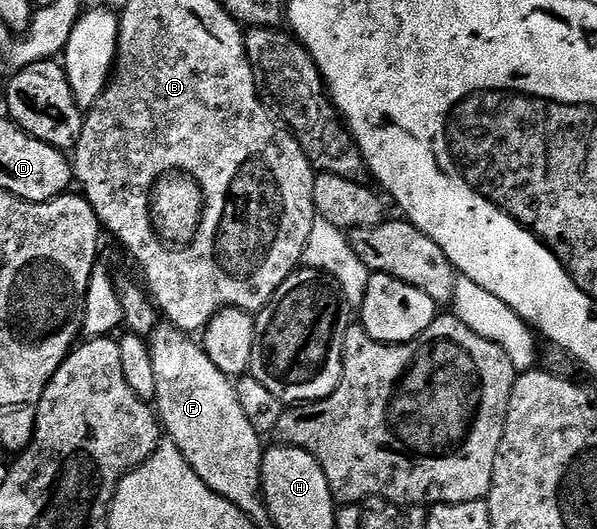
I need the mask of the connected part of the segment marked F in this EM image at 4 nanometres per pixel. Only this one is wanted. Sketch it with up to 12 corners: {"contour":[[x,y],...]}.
{"contour":[[171,323],[154,402],[196,474],[261,496],[265,446],[235,384]]}

